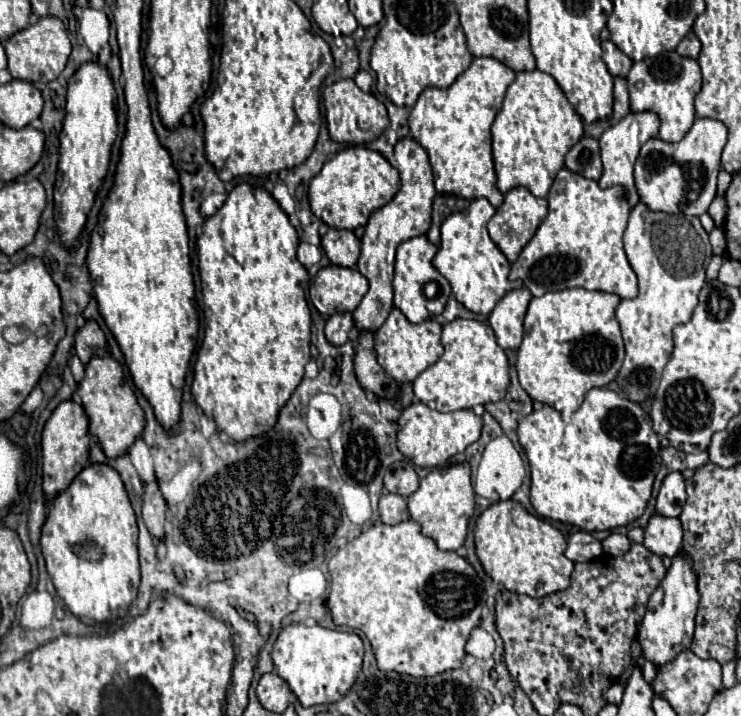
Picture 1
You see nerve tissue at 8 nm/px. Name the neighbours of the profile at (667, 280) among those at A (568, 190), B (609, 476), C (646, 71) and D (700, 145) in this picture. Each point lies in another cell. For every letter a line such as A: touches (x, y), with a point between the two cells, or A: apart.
A: touches (628, 261)
B: touches (631, 400)
C: apart
D: touches (667, 213)

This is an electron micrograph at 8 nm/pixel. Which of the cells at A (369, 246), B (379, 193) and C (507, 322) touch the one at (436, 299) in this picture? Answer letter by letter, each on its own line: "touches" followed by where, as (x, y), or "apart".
A: touches (394, 264)
B: apart
C: apart

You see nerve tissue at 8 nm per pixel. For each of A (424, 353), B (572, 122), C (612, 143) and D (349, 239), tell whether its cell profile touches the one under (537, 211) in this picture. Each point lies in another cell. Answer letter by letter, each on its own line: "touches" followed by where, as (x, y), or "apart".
A: apart
B: touches (528, 190)
C: apart
D: apart

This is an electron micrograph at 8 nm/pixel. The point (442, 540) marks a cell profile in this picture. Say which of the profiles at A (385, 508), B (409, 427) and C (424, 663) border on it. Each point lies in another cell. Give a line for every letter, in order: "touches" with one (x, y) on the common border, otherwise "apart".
A: touches (407, 508)
B: touches (440, 466)
C: touches (430, 537)

